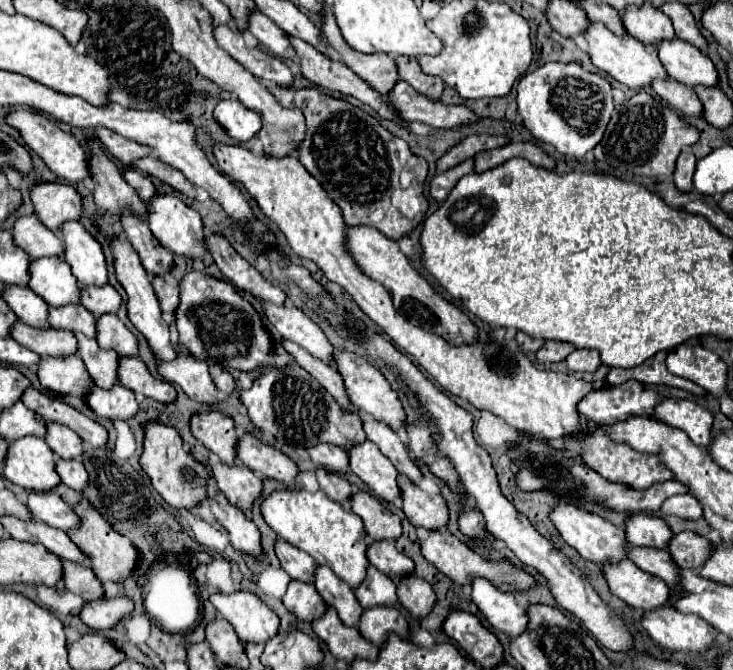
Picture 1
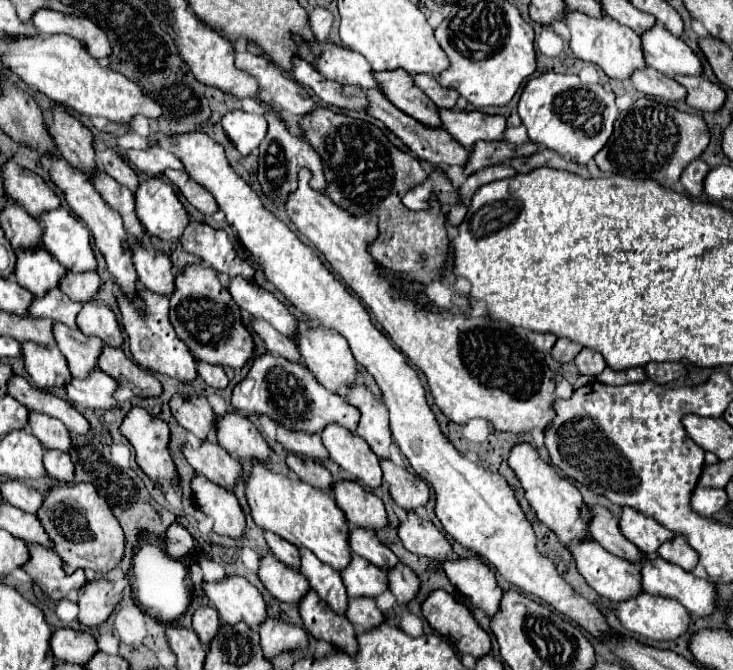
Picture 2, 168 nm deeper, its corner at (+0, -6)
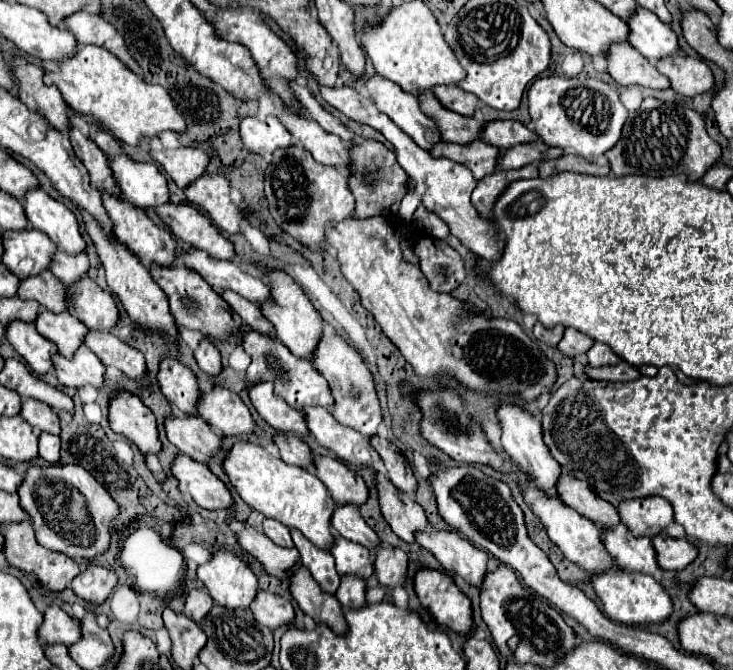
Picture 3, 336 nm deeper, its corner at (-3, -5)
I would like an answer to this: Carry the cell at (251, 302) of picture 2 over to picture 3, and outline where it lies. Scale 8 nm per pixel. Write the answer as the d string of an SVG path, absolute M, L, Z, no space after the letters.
M183 249L181 253L185 255L187 267L197 269L205 277L205 281L211 283L213 289L217 289L217 293L223 293L223 291L231 289L237 295L241 295L247 301L257 303L257 305L263 305L265 301L271 301L271 289L261 279L251 277L249 273L245 273L235 263L215 261L199 249L197 251Z

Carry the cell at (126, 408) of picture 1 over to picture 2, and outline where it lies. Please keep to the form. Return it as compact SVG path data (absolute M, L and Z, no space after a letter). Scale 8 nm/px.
M96 368L92 370L92 374L88 374L88 378L72 376L64 388L70 402L76 406L86 406L90 410L110 410L118 404L112 396L116 386L118 382L112 376Z

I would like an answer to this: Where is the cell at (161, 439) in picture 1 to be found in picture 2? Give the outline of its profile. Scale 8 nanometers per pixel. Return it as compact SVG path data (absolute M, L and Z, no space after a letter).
M134 406L122 426L120 434L134 446L136 462L152 480L176 482L176 468L168 454L170 430L168 424L152 418L144 408Z

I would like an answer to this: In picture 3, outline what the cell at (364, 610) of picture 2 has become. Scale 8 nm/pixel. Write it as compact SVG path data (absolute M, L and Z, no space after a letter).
M343 577L339 595L335 595L345 611L349 609L363 609L367 605L365 597L365 581L359 581L357 577Z

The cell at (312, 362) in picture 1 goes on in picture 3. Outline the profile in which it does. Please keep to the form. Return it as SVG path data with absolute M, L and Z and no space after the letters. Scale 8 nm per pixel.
M225 291L223 297L231 305L231 309L243 319L243 323L247 323L253 331L267 335L267 337L275 337L275 327L271 327L271 321L267 321L267 317L263 317L259 305L245 301L243 297L239 297L237 293L231 293L231 291Z

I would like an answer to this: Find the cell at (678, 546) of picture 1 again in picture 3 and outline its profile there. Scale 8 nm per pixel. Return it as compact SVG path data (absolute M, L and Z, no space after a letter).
M657 535L653 539L653 547L657 551L657 561L667 571L681 571L697 557L697 545L687 539L673 539L665 535Z

